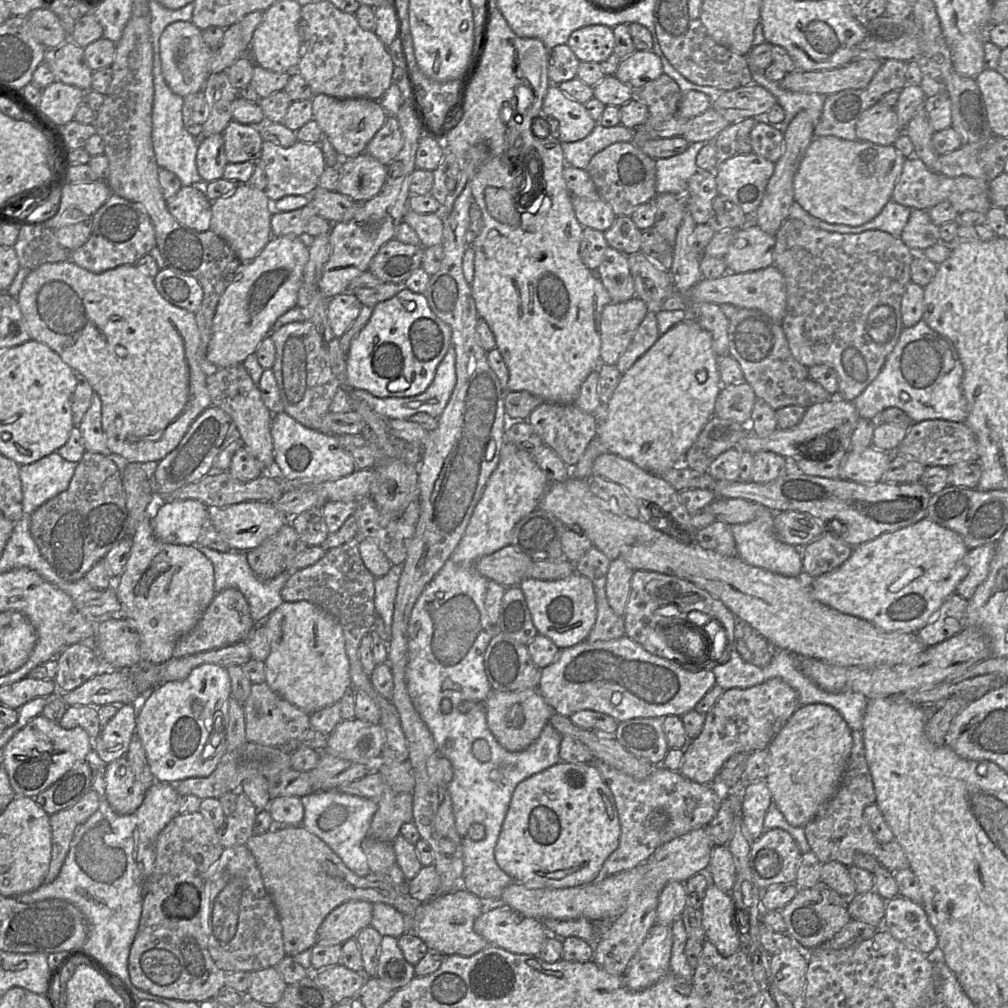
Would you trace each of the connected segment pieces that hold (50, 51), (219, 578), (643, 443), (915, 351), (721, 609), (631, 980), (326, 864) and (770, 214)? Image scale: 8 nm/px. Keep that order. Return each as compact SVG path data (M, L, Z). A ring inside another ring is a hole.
M71 40L55 48L46 48L44 62L57 81L75 86L83 91L91 89L92 73L86 63L83 48Z
M199 544L194 546L196 546L213 564L215 592L219 593L227 588L239 590L245 596L249 604L250 614L255 623L265 620L284 602L281 591L288 581L291 571L285 571L271 580L262 581L258 579L249 566L246 557L247 551L230 550L228 552L219 552Z
M689 316L660 335L655 344L621 375L607 405L594 414L599 420L597 438L605 451L660 476L682 464L686 453L714 415L716 399L723 387L718 363L711 334Z
M922 318L916 325L903 328L878 376L852 403L860 419L878 420L883 410L896 407L904 411L913 423L934 419L964 422L968 406L962 391L962 378L963 366L953 344L931 329Z
M635 570L624 614L625 635L635 642L639 642L651 654L673 660L685 666L700 667L706 662L704 659L707 658L708 648L701 657L691 657L677 648L682 637L684 637L683 631L692 628L691 623L685 624L685 621L680 618L687 618L692 611L698 611L717 619L718 622L723 624L729 642L735 642L738 620L719 599L694 583L677 576L655 571ZM676 623L685 625L672 628ZM666 635L668 636L667 639L665 639Z
M654 924L627 967L625 985L632 991L641 991L666 976L670 972L672 945L671 926Z
M302 825L274 826L264 834L251 836L246 846L256 860L264 886L276 907L282 925L284 951L287 956L294 957L313 948L317 943L318 929L326 916L347 901L384 903L397 909L406 919L411 919L417 905L420 904L413 901L407 894L397 891L385 875L369 874L361 877L353 873L324 841L307 831Z
M801 110L784 132L784 151L775 163L774 172L768 181L763 198L752 216L753 222L770 235L775 235L782 223L790 217L790 207L794 202L794 177L813 138L814 122L807 110Z

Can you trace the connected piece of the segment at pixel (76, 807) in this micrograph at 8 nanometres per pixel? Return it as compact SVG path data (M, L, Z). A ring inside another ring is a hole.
M90 789L71 807L49 815L52 834L51 861L44 883L53 882L68 854L75 829L84 823L99 806L99 796Z

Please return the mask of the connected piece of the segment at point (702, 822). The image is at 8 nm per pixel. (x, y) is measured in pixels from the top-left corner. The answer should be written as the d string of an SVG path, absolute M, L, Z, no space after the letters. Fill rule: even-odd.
M596 761L595 765L613 794L620 822L619 846L605 861L602 876L611 876L642 864L663 844L693 830L705 828L719 810L722 800L720 787L712 784L699 784L684 777L679 771L671 771L662 765L656 766L647 779L636 781L631 776L603 762Z

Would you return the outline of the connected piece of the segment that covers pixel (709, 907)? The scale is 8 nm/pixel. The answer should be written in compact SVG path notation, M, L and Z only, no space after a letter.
M710 884L701 908L702 926L706 939L723 957L729 957L740 949L735 910L731 895Z

